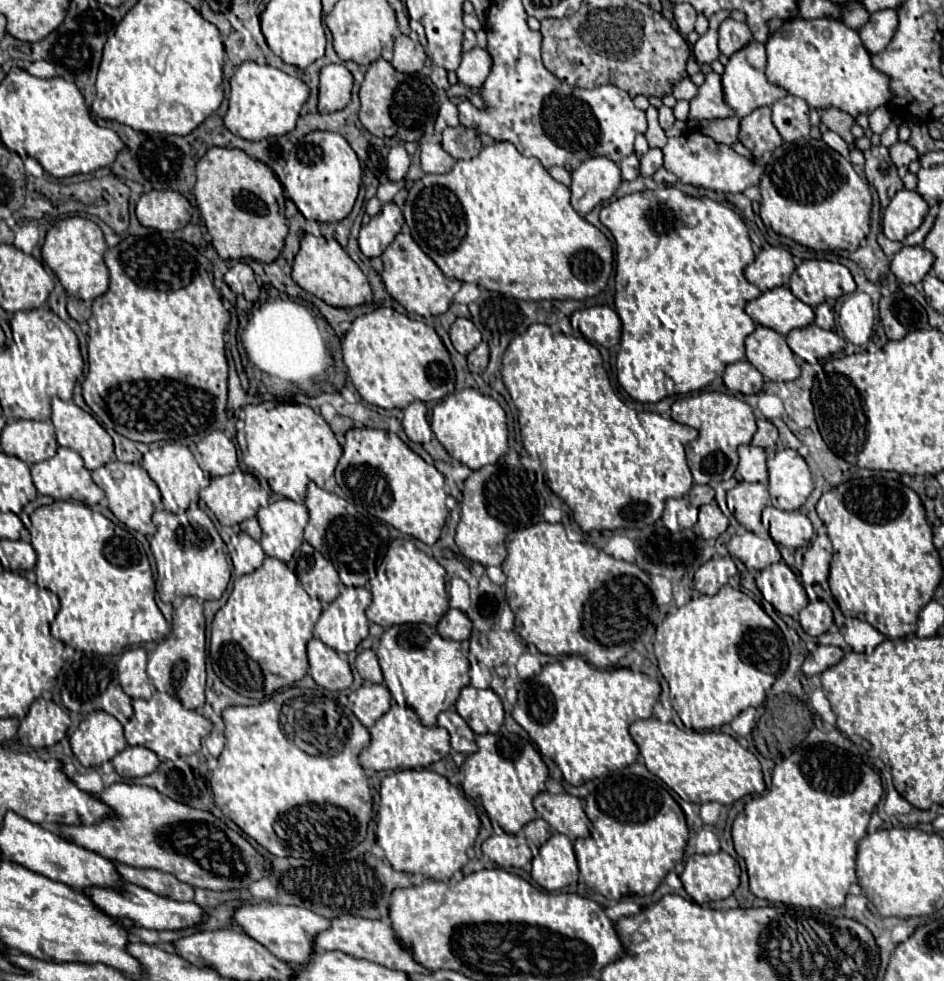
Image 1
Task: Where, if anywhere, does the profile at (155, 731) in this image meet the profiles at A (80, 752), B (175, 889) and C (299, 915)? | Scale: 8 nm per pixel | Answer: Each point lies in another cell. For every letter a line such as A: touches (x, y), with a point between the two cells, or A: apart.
A: touches (124, 735)
B: apart
C: apart

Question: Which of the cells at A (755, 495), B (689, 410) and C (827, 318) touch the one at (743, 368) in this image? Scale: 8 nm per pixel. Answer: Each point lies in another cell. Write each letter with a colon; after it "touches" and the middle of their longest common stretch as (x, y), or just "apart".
A: apart
B: touches (735, 394)
C: apart

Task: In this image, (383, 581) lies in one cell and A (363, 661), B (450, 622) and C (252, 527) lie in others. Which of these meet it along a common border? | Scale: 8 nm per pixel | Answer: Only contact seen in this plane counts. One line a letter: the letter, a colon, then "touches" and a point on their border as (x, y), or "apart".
A: apart
B: touches (441, 617)
C: apart

